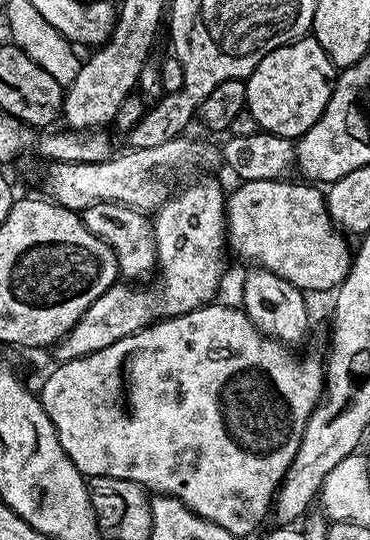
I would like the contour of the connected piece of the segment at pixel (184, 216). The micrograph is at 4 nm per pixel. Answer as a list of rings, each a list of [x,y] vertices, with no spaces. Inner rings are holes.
[[[200,180],[197,184],[185,183],[175,194],[168,197],[168,201],[157,208],[152,220],[153,238],[156,239],[156,267],[160,281],[157,282],[154,290],[150,288],[142,288],[146,286],[133,286],[128,282],[117,282],[108,287],[98,298],[94,298],[94,302],[90,302],[90,310],[86,310],[86,314],[82,314],[82,318],[78,318],[75,326],[64,335],[64,339],[59,344],[55,345],[56,360],[63,362],[66,360],[76,360],[79,356],[89,356],[98,350],[106,350],[106,346],[114,346],[114,342],[118,342],[127,336],[133,336],[140,329],[148,327],[150,324],[155,324],[158,320],[163,320],[169,316],[181,316],[187,312],[193,312],[196,308],[203,308],[205,304],[213,299],[212,296],[220,288],[220,279],[224,276],[224,252],[226,253],[226,237],[228,235],[228,214],[226,211],[226,192],[225,189],[220,189],[220,184],[216,180]]]

